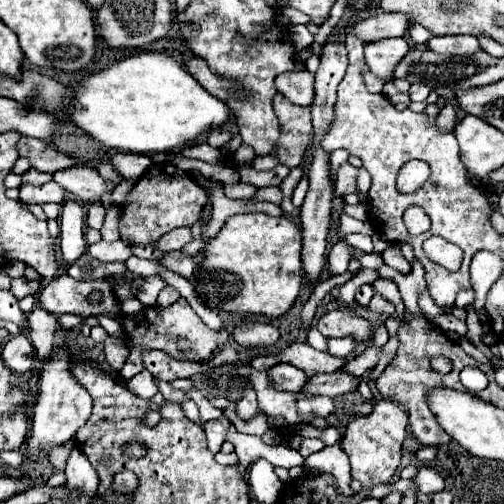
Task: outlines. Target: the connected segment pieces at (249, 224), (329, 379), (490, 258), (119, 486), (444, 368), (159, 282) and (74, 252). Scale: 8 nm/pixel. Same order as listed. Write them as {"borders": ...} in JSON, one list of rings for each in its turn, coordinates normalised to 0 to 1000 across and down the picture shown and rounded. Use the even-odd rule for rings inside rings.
{"borders":[[[[528,423],[460,427],[440,446],[437,462],[405,486],[405,518],[389,526],[385,538],[389,585],[409,609],[429,609],[433,617],[556,629],[575,613],[599,569],[595,498],[599,498],[595,454],[571,431],[536,431]]],[[[683,736],[667,740],[631,740],[615,744],[607,768],[595,776],[603,784],[651,784],[651,788],[671,788],[690,776],[706,776],[710,752],[698,744],[687,744]]],[[[952,498],[940,506],[933,524],[933,558],[944,593],[940,593],[940,609],[956,613],[964,601],[964,581],[972,577],[976,562],[992,550],[996,542],[996,514],[980,502],[968,498]]],[[[242,935],[242,938],[226,942],[226,954],[222,954],[222,974],[226,978],[266,982],[270,970],[274,970],[274,946],[262,935]]],[[[863,706],[855,714],[855,728],[861,736],[875,742],[887,742],[897,734],[897,722],[881,706]]],[[[313,546],[290,550],[286,562],[282,562],[282,565],[274,569],[274,577],[270,577],[274,597],[278,597],[282,605],[290,605],[290,609],[306,609],[306,605],[310,605],[310,585],[313,585],[313,577],[317,577],[325,565],[329,565],[329,558],[325,558],[321,550],[313,550]]],[[[153,401],[125,405],[119,431],[119,494],[131,522],[147,522],[159,506],[171,502],[167,478],[167,419]]]]}

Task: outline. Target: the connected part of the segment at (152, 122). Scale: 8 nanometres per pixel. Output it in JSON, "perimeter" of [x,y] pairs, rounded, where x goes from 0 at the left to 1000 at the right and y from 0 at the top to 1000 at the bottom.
{"perimeter":[[[270,105],[254,117],[242,117],[194,145],[171,149],[151,181],[139,240],[159,252],[167,264],[194,276],[202,288],[222,296],[242,296],[254,304],[310,304],[310,300],[357,300],[361,288],[381,284],[405,272],[417,256],[440,252],[452,236],[452,212],[444,200],[421,192],[393,161],[329,105]]]}

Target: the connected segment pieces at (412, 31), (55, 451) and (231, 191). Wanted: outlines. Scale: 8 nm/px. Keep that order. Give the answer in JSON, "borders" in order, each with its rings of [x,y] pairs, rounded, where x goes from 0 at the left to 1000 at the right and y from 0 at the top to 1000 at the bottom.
{"borders":[[[[813,46],[810,69],[817,73],[821,85],[845,85],[845,81],[857,73],[857,65],[853,65],[849,58],[841,58],[833,46]]],[[[127,883],[103,887],[103,895],[95,895],[95,911],[99,911],[99,919],[107,923],[107,931],[111,931],[111,935],[123,935],[123,931],[131,927],[135,903],[139,903],[139,891],[131,891]]],[[[492,363],[444,367],[444,387],[456,395],[496,395],[504,383],[508,383],[508,371],[492,367]]]]}

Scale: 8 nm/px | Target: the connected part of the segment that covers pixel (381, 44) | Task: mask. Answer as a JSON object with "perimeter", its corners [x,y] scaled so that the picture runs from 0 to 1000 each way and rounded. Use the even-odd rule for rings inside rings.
{"perimeter":[[[802,73],[726,85],[726,125],[746,153],[774,161],[782,153],[786,129],[806,113],[810,101],[813,101],[813,89]]]}

